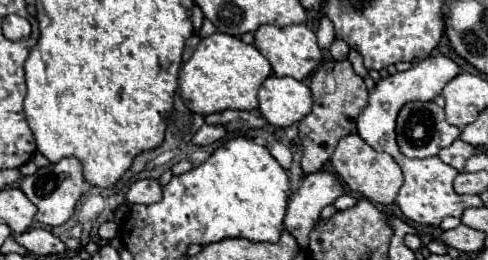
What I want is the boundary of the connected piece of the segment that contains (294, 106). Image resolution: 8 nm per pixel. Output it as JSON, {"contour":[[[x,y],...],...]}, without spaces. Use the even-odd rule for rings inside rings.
{"contour":[[[268,76],[258,90],[260,112],[276,128],[300,122],[312,110],[312,92],[304,82],[290,76]]]}

